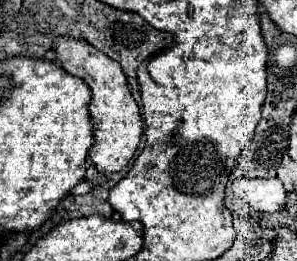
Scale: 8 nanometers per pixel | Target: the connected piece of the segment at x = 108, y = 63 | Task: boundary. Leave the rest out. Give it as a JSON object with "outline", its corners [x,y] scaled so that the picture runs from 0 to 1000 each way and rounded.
{"outline":[[[236,142],[189,149],[182,195],[195,211],[202,249],[236,287],[283,303],[316,356],[310,395],[303,395],[303,441],[310,441],[310,471],[323,479],[323,502],[316,502],[316,556],[303,571],[296,609],[310,617],[323,655],[343,670],[397,663],[451,602],[478,533],[471,410],[431,341],[411,257],[370,218],[357,218],[350,203],[337,203],[330,188],[316,188],[303,165],[236,149]]]}

